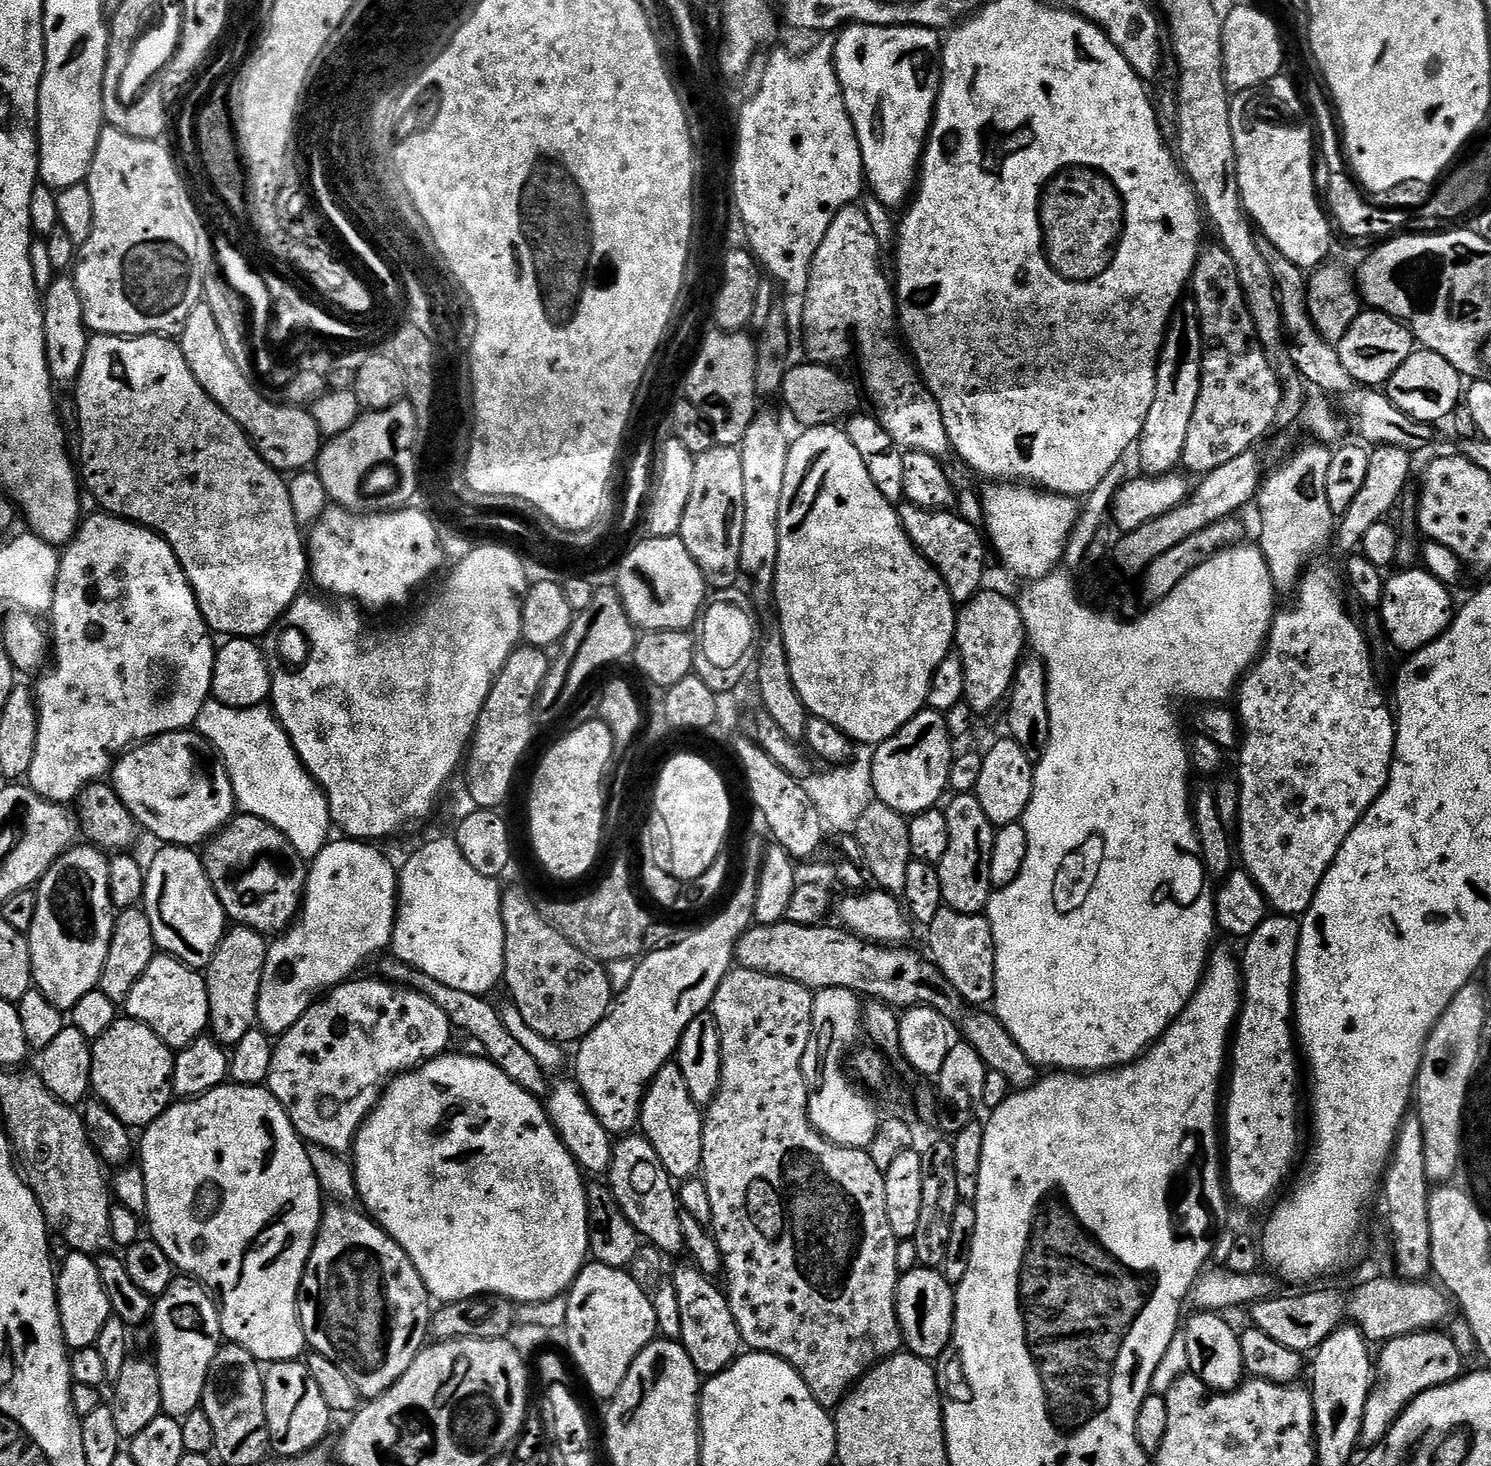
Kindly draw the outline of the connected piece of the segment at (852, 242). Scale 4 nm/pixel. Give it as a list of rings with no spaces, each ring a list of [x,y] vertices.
[[[863,207],[844,208],[830,222],[830,230],[826,230],[826,238],[822,238],[818,254],[814,254],[810,282],[802,297],[805,357],[814,364],[836,366],[851,354],[852,348],[857,348],[864,375],[863,395],[865,392],[872,399],[871,411],[886,434],[902,450],[943,457],[950,445],[942,410],[938,410],[934,394],[924,385],[905,349],[895,348],[888,341],[888,335],[897,331],[898,317],[894,288],[880,269],[880,255],[880,243],[874,238]]]

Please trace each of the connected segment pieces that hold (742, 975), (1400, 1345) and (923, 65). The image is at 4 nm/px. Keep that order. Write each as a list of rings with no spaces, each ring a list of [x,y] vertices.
[[[733,967],[728,977],[718,986],[712,999],[711,1014],[718,1026],[720,1039],[720,1085],[716,1097],[707,1105],[704,1118],[704,1163],[702,1179],[706,1194],[710,1194],[710,1231],[718,1242],[718,1250],[724,1263],[722,1280],[728,1283],[726,1295],[728,1309],[738,1326],[738,1334],[745,1349],[765,1352],[782,1358],[806,1382],[810,1394],[820,1405],[829,1410],[840,1407],[841,1400],[862,1377],[882,1360],[896,1355],[902,1348],[900,1323],[896,1317],[896,1284],[902,1273],[896,1258],[897,1239],[890,1230],[890,1218],[886,1218],[886,1192],[884,1174],[871,1161],[871,1154],[862,1148],[840,1148],[831,1144],[816,1131],[808,1120],[808,1087],[804,1081],[804,1055],[812,1037],[813,993],[798,982],[762,974],[754,970]]]
[[[1440,1330],[1417,1332],[1414,1336],[1389,1340],[1379,1349],[1380,1356],[1378,1352],[1374,1360],[1372,1393],[1368,1396],[1366,1414],[1362,1418],[1361,1445],[1379,1444],[1380,1439],[1392,1429],[1392,1423],[1404,1413],[1414,1398],[1418,1398],[1418,1394],[1460,1379],[1462,1361],[1455,1339],[1442,1333]]]
[[[850,24],[836,36],[836,73],[838,74],[838,82],[842,86],[846,110],[854,122],[858,146],[862,150],[866,186],[880,202],[891,210],[898,209],[899,204],[901,206],[907,205],[918,183],[920,161],[924,159],[924,146],[928,143],[928,132],[932,128],[932,118],[936,111],[936,99],[940,93],[940,65],[938,57],[941,51],[941,33],[934,31],[932,28],[906,28],[903,26],[883,28],[882,26],[870,26],[869,24]]]

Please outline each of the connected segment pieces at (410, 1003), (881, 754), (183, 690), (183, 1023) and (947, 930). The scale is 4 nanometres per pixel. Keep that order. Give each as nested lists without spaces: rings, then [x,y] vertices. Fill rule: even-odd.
[[[352,978],[336,985],[327,995],[311,1004],[306,1014],[302,1014],[302,1018],[290,1026],[290,1030],[278,1037],[266,1081],[268,1091],[278,1098],[300,1139],[337,1154],[351,1153],[358,1130],[375,1108],[385,1081],[402,1072],[409,1072],[411,1068],[419,1068],[435,1056],[445,1055],[454,1035],[446,1014],[442,1014],[442,1010],[438,1010],[438,1006],[434,1006],[426,994],[403,984],[387,983],[380,978],[360,979]]]
[[[931,710],[920,712],[889,740],[875,745],[876,753],[870,756],[875,799],[905,818],[935,809],[939,800],[945,799],[944,792],[949,791],[950,766],[954,759],[952,744],[954,738],[948,733],[947,715]]]
[[[97,511],[97,516],[85,515],[78,525],[78,535],[73,539],[72,543],[63,549],[60,557],[60,569],[58,570],[56,594],[53,600],[53,606],[50,611],[50,618],[52,618],[52,628],[50,624],[50,648],[51,651],[56,651],[56,665],[41,678],[36,684],[36,696],[34,695],[34,703],[36,706],[36,717],[38,718],[38,742],[34,746],[34,762],[30,762],[30,770],[26,777],[28,787],[36,791],[43,800],[49,800],[55,804],[62,804],[65,806],[71,805],[73,801],[79,797],[80,792],[88,784],[95,784],[103,781],[104,776],[113,767],[114,761],[121,754],[129,751],[133,746],[139,745],[141,742],[151,742],[157,738],[163,738],[169,732],[182,732],[191,729],[197,723],[199,712],[203,706],[212,696],[212,675],[216,672],[216,662],[218,659],[218,648],[212,645],[212,636],[214,637],[213,629],[210,627],[207,620],[204,619],[204,612],[200,609],[200,603],[196,601],[196,591],[192,588],[192,583],[188,581],[188,576],[184,573],[184,567],[178,562],[178,558],[174,554],[174,550],[167,542],[162,539],[157,532],[150,528],[143,528],[141,524],[135,524],[132,520],[124,520],[121,516],[110,516],[107,512]]]
[[[157,954],[122,1001],[122,1012],[127,1019],[150,1026],[167,1048],[179,1050],[190,1046],[205,1035],[208,1026],[210,1002],[204,976],[172,956]]]
[[[942,907],[934,922],[926,925],[928,952],[931,963],[958,990],[969,1006],[988,1006],[996,995],[996,933],[990,930],[987,915],[962,914],[950,907]],[[932,955],[932,956],[931,956]]]

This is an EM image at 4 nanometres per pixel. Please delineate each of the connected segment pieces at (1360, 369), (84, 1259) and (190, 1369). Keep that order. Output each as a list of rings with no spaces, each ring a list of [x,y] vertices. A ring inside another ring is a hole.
[[[1364,310],[1358,318],[1354,318],[1352,328],[1346,330],[1342,342],[1336,345],[1336,353],[1346,368],[1350,378],[1359,384],[1369,386],[1387,385],[1389,378],[1410,358],[1414,350],[1414,337],[1411,330],[1401,320],[1396,320],[1390,314],[1375,310]]]
[[[69,1251],[68,1255],[59,1261],[56,1274],[56,1301],[60,1311],[64,1343],[72,1350],[93,1347],[98,1334],[102,1334],[102,1326],[106,1326],[108,1317],[112,1315],[110,1298],[106,1298],[106,1290],[102,1290],[102,1278],[98,1274],[93,1257]]]
[[[176,1278],[161,1296],[155,1297],[150,1328],[156,1331],[156,1372],[159,1374],[159,1390],[162,1395],[161,1413],[176,1419],[183,1419],[200,1405],[206,1374],[214,1360],[214,1354],[222,1346],[220,1334],[220,1309],[207,1288],[199,1280]]]

